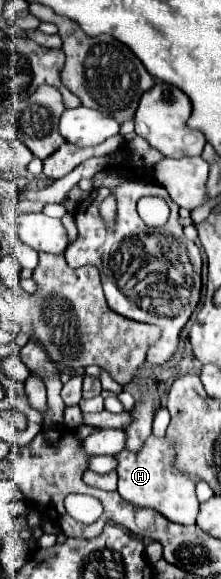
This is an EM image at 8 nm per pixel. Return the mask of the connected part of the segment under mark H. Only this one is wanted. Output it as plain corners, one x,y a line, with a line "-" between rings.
150,436
144,448
138,454
122,450
118,460
118,478
120,478
120,496
126,498
130,504
140,508
152,508
160,512
166,520
176,524
194,524
198,516
198,498
194,492
194,480
186,474
172,474
176,452
166,438

